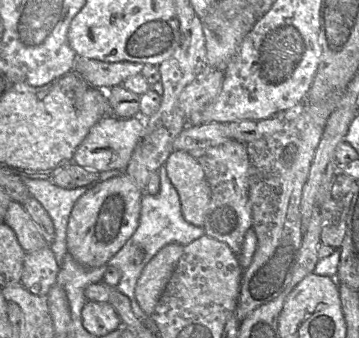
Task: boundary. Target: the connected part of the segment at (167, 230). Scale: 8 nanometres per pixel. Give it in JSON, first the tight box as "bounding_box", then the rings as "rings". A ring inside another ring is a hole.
{"bounding_box":[107,165,205,321],"rings":[[[161,165],[157,172],[160,178],[158,193],[155,195],[143,193],[139,224],[136,231],[107,262],[107,266],[115,267],[120,271],[121,278],[116,288],[130,300],[133,313],[142,321],[150,320],[150,316],[144,313],[135,298],[135,287],[143,268],[165,245],[176,243],[186,246],[205,235],[203,227],[192,225],[184,219],[178,192],[168,178],[165,165]],[[141,251],[145,251],[145,257],[140,264],[136,264],[135,259]]]}

